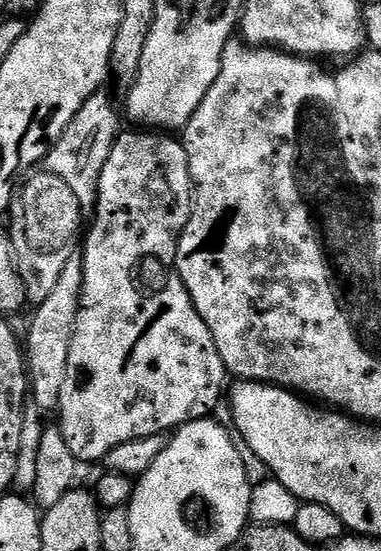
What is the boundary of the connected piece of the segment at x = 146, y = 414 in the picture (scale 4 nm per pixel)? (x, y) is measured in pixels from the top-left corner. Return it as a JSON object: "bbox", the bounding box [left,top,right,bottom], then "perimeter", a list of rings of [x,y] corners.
{"bbox":[58,129,226,464],"perimeter":[[[140,129],[132,130],[136,131],[125,130],[116,136],[116,143],[110,149],[110,157],[106,157],[106,165],[102,169],[100,180],[96,186],[94,208],[96,216],[93,219],[91,216],[90,226],[82,239],[84,283],[81,285],[80,307],[70,341],[66,385],[62,385],[62,397],[58,408],[58,416],[60,415],[58,426],[62,437],[66,439],[66,445],[70,445],[70,453],[81,464],[99,464],[108,456],[110,449],[118,449],[118,445],[126,445],[126,441],[172,433],[186,423],[192,423],[196,419],[209,418],[213,414],[212,410],[215,409],[216,402],[220,399],[220,394],[223,391],[225,394],[226,391],[224,362],[214,345],[214,337],[210,333],[206,321],[202,321],[202,317],[192,304],[192,298],[188,290],[184,288],[180,274],[176,272],[176,243],[180,240],[180,232],[188,223],[188,214],[192,212],[192,178],[186,149],[179,138],[169,137],[164,133],[145,133]]]}

